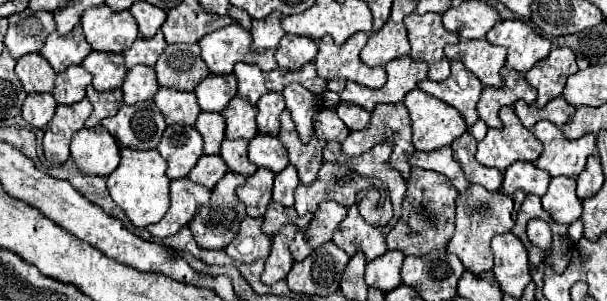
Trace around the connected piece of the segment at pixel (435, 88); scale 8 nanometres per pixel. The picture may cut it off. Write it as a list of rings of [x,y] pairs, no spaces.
[[[451,61],[451,75],[449,75],[449,79],[441,81],[441,83],[425,79],[417,87],[423,89],[425,93],[445,101],[447,105],[455,107],[461,113],[461,117],[465,119],[467,127],[471,127],[479,119],[475,105],[477,105],[477,99],[479,99],[479,93],[483,89],[483,85],[459,61]]]

